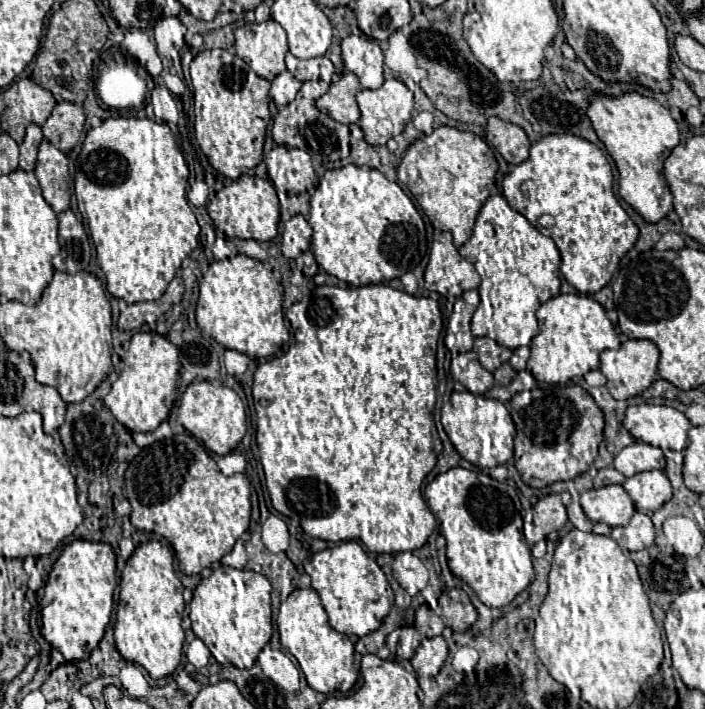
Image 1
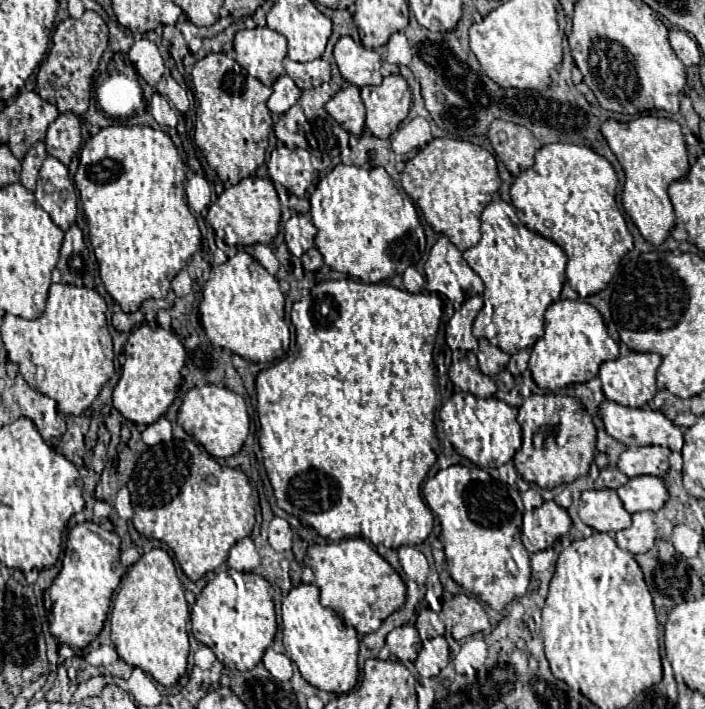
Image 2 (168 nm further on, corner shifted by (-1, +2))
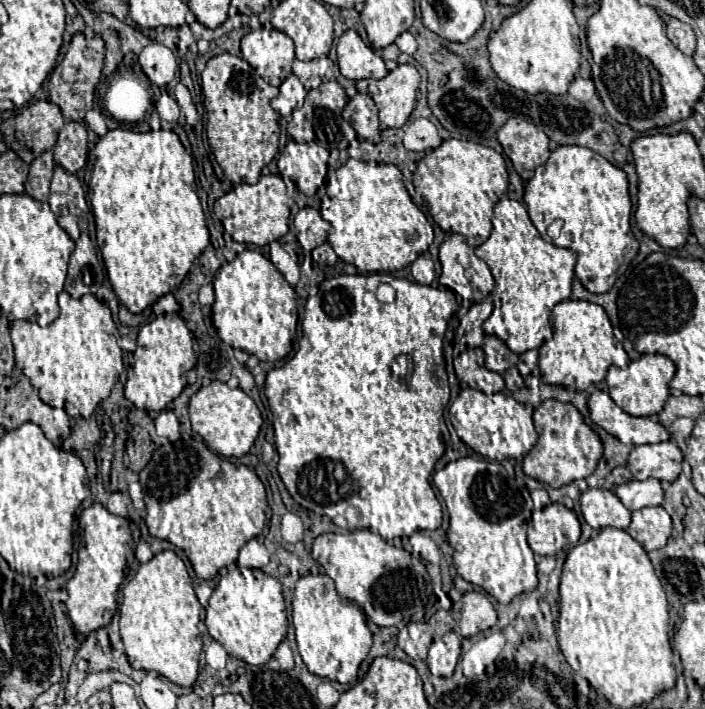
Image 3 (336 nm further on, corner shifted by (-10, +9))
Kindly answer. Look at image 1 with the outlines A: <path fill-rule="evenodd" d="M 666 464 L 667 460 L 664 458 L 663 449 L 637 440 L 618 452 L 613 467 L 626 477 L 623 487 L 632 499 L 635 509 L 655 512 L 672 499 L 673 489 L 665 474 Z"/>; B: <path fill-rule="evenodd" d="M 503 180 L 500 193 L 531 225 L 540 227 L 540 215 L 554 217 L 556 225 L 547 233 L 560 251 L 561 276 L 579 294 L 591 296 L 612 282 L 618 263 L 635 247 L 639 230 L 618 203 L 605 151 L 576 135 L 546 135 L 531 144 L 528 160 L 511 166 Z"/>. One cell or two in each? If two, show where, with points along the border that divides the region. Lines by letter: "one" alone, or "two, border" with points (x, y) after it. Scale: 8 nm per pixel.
A: two, border (664, 470), (657, 468), (643, 470), (626, 478)
B: one

